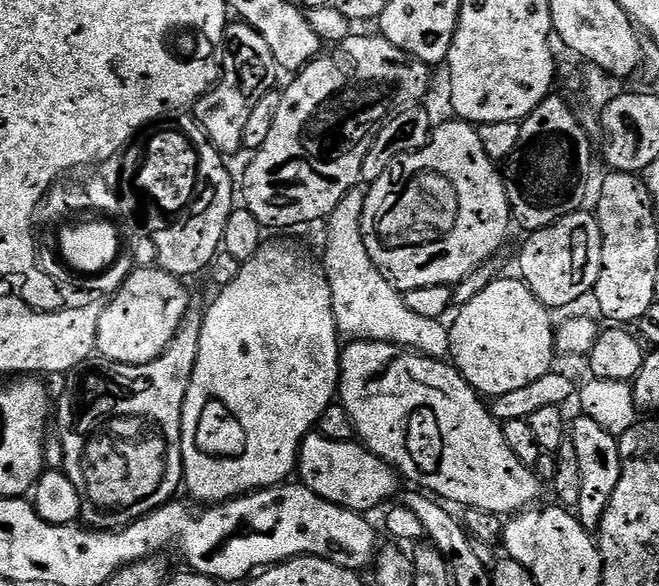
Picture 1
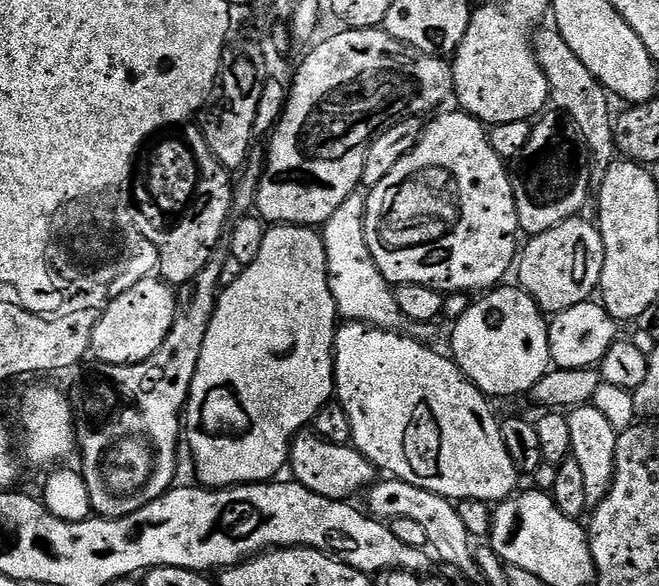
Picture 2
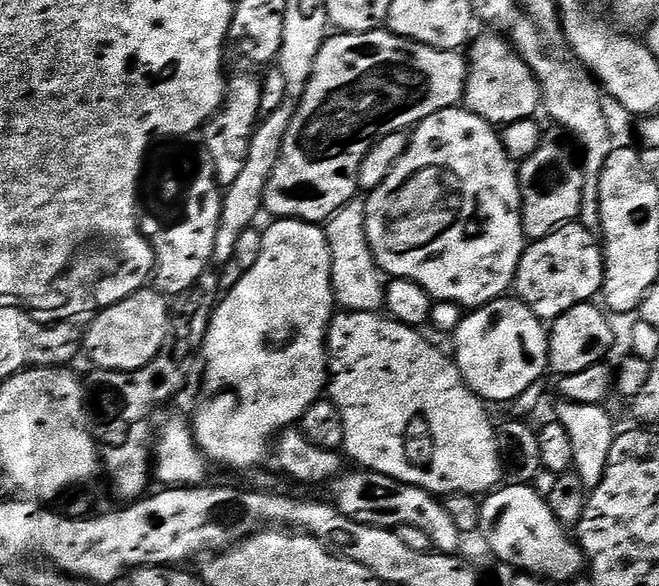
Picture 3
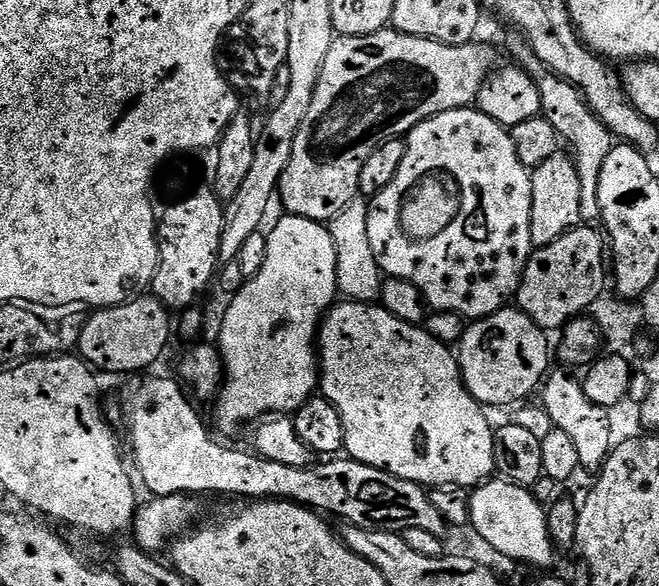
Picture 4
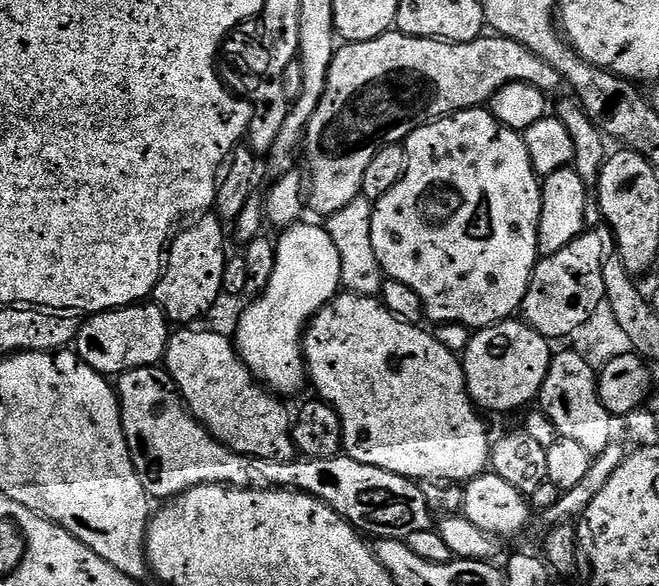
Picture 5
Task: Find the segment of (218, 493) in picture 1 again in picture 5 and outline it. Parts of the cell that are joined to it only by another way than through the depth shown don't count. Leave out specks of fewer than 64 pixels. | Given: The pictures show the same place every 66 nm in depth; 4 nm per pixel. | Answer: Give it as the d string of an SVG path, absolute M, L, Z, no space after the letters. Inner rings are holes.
M297 222L275 237L276 257L270 280L259 293L260 296L240 316L236 324L234 347L240 355L240 361L261 385L267 386L273 393L296 392L306 384L306 369L302 349L302 333L308 321L315 315L316 309L328 304L342 288L340 282L340 259L328 234L327 227Z

